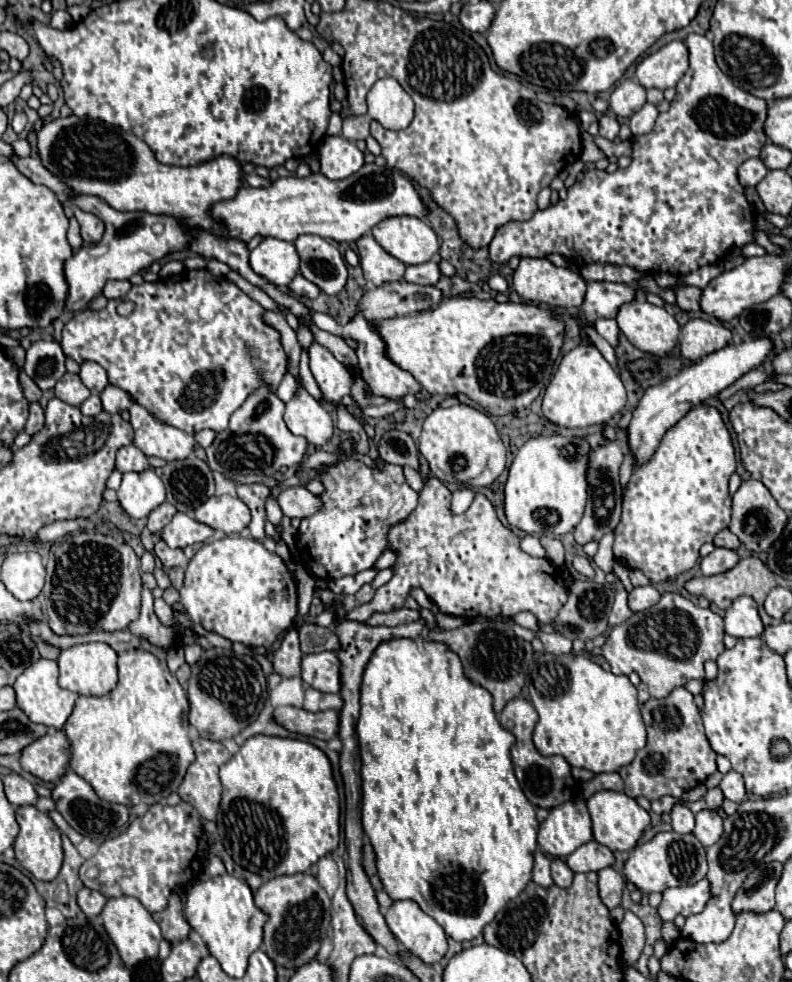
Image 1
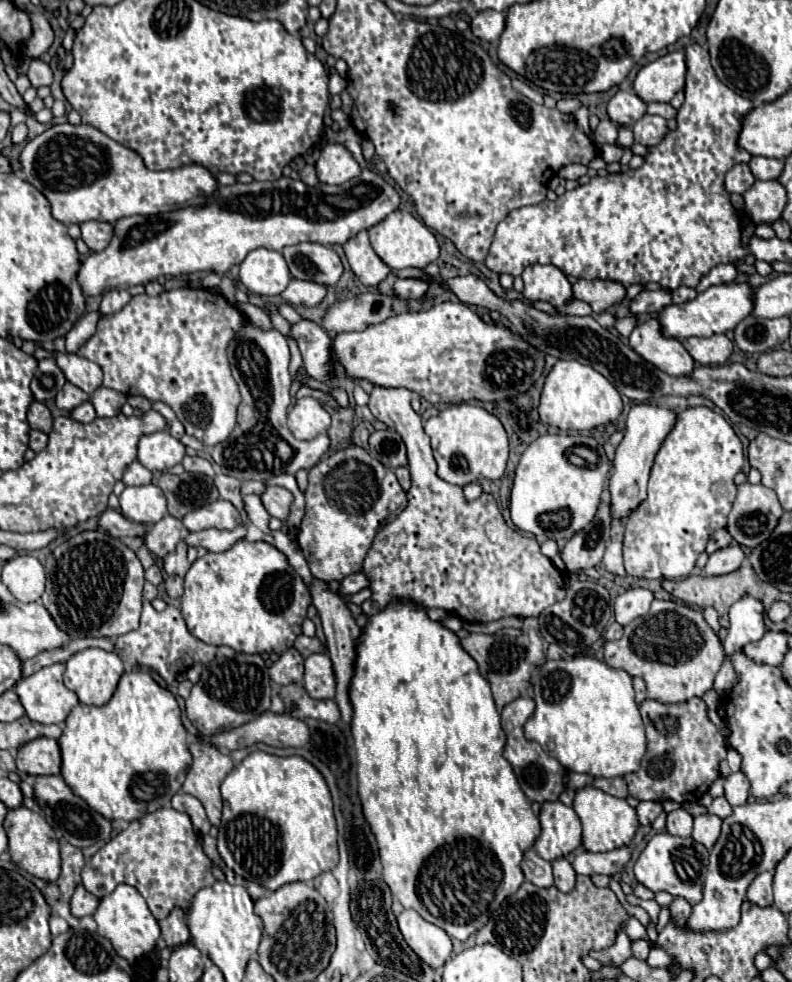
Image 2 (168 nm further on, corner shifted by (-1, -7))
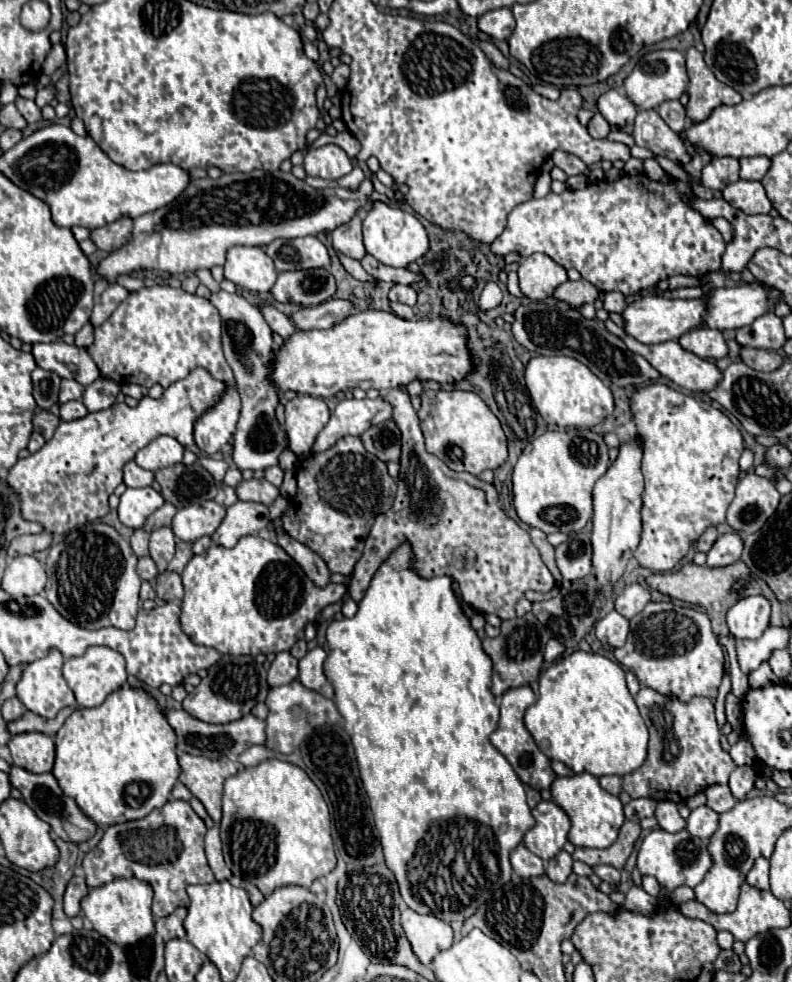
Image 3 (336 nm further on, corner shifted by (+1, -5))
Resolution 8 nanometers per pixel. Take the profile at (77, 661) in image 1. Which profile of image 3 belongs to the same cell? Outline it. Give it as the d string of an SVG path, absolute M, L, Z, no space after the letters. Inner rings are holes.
M89 647L81 657L73 657L65 661L63 677L73 689L75 699L81 707L99 707L107 699L107 695L117 691L127 681L125 659L121 657L121 653L109 647Z

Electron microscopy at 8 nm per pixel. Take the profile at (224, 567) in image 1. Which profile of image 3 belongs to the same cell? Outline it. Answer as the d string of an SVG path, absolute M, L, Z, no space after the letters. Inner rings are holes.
M249 535L239 539L233 549L211 545L205 553L193 555L183 571L185 597L181 601L181 629L199 645L217 649L219 653L251 655L289 651L295 641L303 639L305 625L315 621L323 607L341 601L347 595L345 583L329 583L327 587L315 587L303 569L273 541Z

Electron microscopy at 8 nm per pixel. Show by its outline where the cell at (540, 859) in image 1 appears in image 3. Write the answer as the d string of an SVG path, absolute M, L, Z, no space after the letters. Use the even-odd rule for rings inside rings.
M523 843L515 849L515 855L511 853L511 865L519 877L541 877L545 875L543 861L531 853Z

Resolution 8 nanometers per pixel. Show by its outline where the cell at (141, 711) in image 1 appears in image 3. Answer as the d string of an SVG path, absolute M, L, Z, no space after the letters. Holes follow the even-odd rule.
M125 683L119 691L111 693L101 707L75 709L55 735L55 747L57 757L53 775L57 777L61 789L69 797L73 797L81 811L97 825L115 825L143 819L153 809L163 807L171 799L171 789L181 775L175 753L177 735L167 723L161 705L145 689L131 687L129 683Z

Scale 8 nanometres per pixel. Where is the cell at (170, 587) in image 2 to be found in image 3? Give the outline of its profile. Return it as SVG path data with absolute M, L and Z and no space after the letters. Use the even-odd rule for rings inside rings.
M159 573L157 575L157 597L163 601L181 601L183 599L183 585L179 573Z

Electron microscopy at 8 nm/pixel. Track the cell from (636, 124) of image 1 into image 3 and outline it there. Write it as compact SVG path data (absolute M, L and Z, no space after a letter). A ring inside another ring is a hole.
M655 109L639 111L633 127L633 139L639 147L645 147L657 155L665 155L671 161L687 163L689 153L679 135L659 117Z

